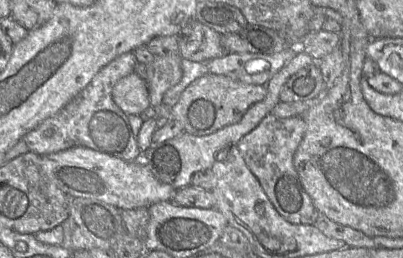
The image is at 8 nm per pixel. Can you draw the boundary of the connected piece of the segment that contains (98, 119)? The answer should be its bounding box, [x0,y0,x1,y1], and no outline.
[22,52,142,162]

